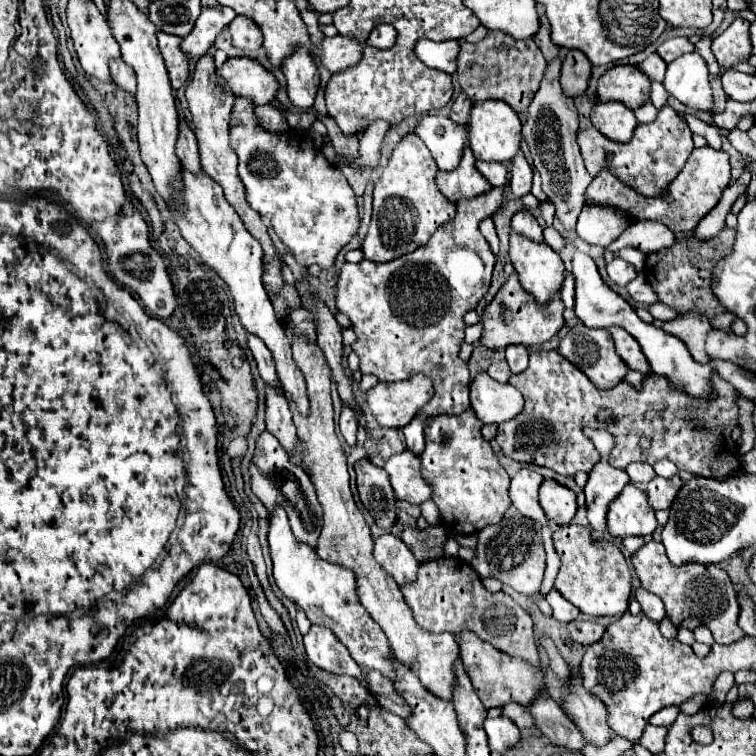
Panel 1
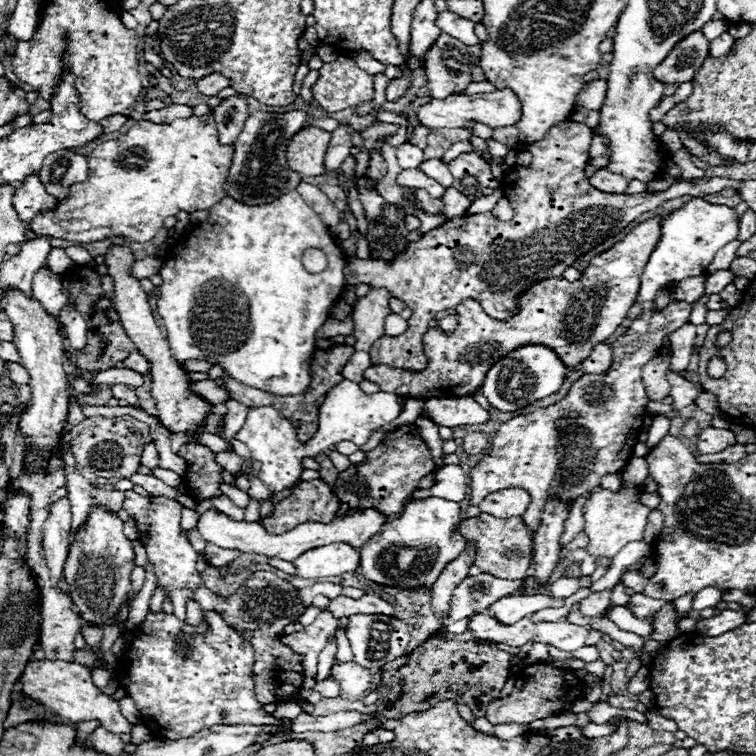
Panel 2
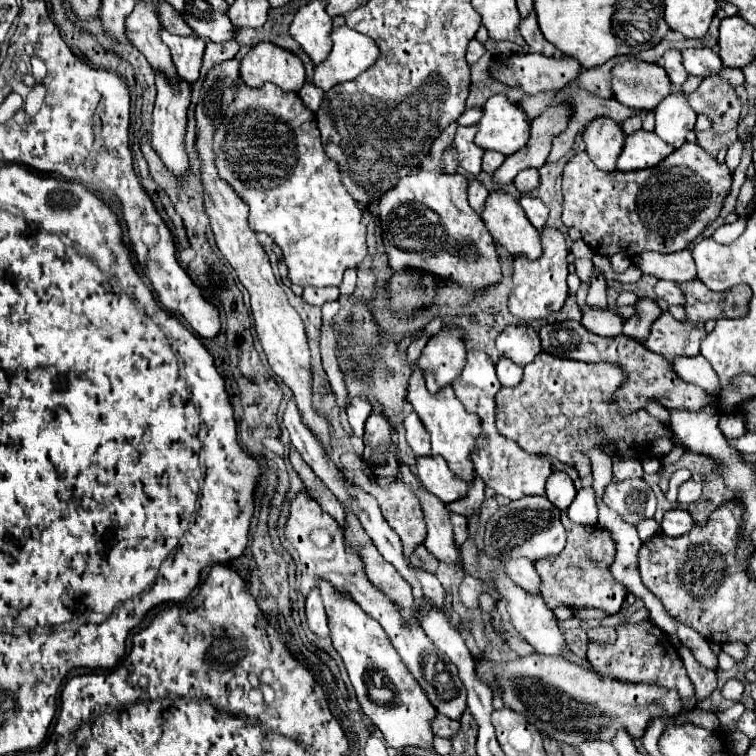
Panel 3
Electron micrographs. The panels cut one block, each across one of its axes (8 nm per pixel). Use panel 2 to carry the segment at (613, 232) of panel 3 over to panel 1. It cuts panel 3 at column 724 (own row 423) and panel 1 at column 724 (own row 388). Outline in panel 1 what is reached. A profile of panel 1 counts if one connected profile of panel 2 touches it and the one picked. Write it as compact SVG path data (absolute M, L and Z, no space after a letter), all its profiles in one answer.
M710 146L704 148L694 148L686 166L682 168L682 172L666 186L664 196L642 196L636 190L632 190L630 186L626 186L624 182L618 182L610 172L602 172L598 174L588 190L586 190L586 198L596 202L596 204L604 204L604 206L612 206L624 212L624 216L628 218L628 222L640 222L640 220L660 220L664 222L668 228L672 228L678 234L688 234L692 232L698 222L718 204L718 200L722 198L722 192L729 186L731 178L731 166L729 155L724 150L714 150Z

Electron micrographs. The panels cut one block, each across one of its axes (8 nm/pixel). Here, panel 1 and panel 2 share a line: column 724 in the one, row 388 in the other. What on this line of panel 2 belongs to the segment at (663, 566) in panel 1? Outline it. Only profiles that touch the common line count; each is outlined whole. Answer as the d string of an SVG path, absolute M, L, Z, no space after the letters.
M670 302L664 312L644 312L632 326L612 344L612 366L606 374L588 374L580 378L568 396L550 408L540 408L524 416L516 416L504 422L498 432L492 436L488 454L478 462L478 466L470 472L470 504L480 504L488 494L494 494L504 488L524 488L530 492L530 508L522 514L526 526L534 532L540 524L540 516L546 500L552 494L562 496L562 500L570 500L572 496L588 494L590 488L596 488L606 474L622 472L632 456L632 448L638 442L642 422L646 416L646 390L642 384L642 368L654 356L660 354L662 342L666 336L672 336L682 324L688 322L690 304L686 302Z

